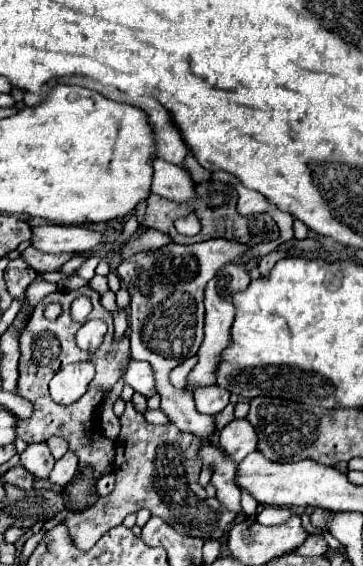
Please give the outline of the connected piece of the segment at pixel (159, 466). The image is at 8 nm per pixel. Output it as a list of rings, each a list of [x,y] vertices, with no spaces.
[[[127,402],[127,408],[125,408],[125,412],[123,412],[123,416],[119,420],[121,420],[121,434],[115,440],[115,450],[117,452],[115,452],[115,468],[113,468],[113,474],[115,474],[115,488],[113,488],[113,492],[107,494],[107,496],[103,496],[103,498],[99,498],[93,504],[93,508],[87,508],[83,512],[63,510],[61,516],[57,516],[55,520],[45,522],[43,528],[49,530],[49,528],[65,522],[69,526],[69,534],[71,534],[73,542],[77,542],[77,546],[81,550],[89,550],[89,548],[95,546],[95,542],[109,528],[121,524],[127,514],[139,512],[141,508],[147,508],[147,510],[151,510],[151,514],[163,518],[165,522],[169,522],[181,534],[197,536],[201,540],[227,536],[229,524],[233,524],[239,514],[227,512],[227,510],[223,510],[217,504],[211,504],[211,508],[209,508],[205,490],[197,484],[197,478],[199,478],[199,472],[201,472],[201,462],[197,462],[197,446],[201,446],[201,442],[207,442],[207,440],[201,440],[201,438],[197,438],[193,434],[185,434],[185,432],[177,430],[177,426],[173,426],[173,422],[167,422],[167,424],[161,424],[161,426],[149,424],[143,418],[143,414],[133,408],[133,402]]]

